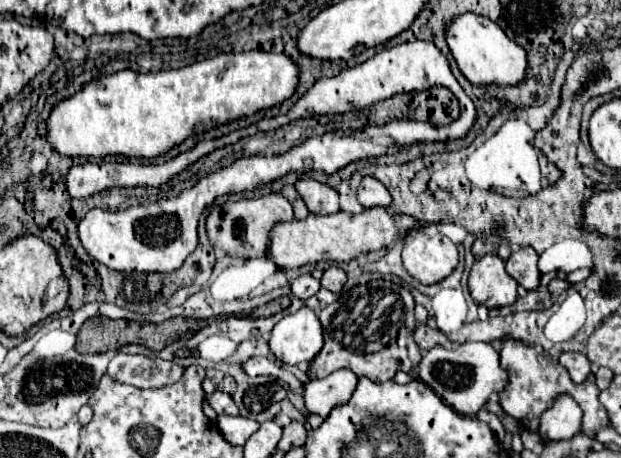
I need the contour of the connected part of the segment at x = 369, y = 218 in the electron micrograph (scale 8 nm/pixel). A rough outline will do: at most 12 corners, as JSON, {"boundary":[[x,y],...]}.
{"boundary":[[376,206],[272,230],[280,268],[350,262],[422,224]]}

